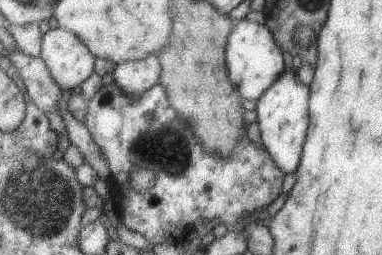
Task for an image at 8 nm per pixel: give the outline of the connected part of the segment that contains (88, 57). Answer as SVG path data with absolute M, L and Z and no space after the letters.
M60 26L41 36L39 57L62 90L73 90L94 72L95 56L73 32Z

